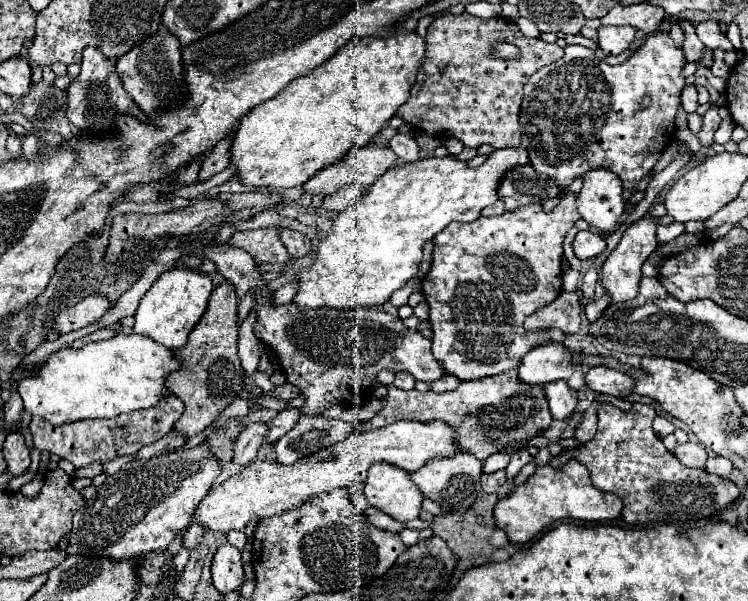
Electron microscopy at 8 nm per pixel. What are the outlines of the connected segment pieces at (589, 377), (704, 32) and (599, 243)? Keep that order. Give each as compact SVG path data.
M590 368L584 376L586 384L590 390L594 392L602 392L602 394L610 394L610 396L624 396L630 392L630 388L636 384L636 380L632 380L630 376L626 376L620 370L612 370L612 368Z
M705 19L700 21L695 26L695 31L698 38L704 42L704 46L706 46L708 50L712 50L712 52L718 50L718 48L722 48L722 50L732 50L730 40L720 31L716 20Z
M580 230L574 238L574 254L578 260L596 258L604 250L606 250L606 240L598 234L592 234L588 230Z

